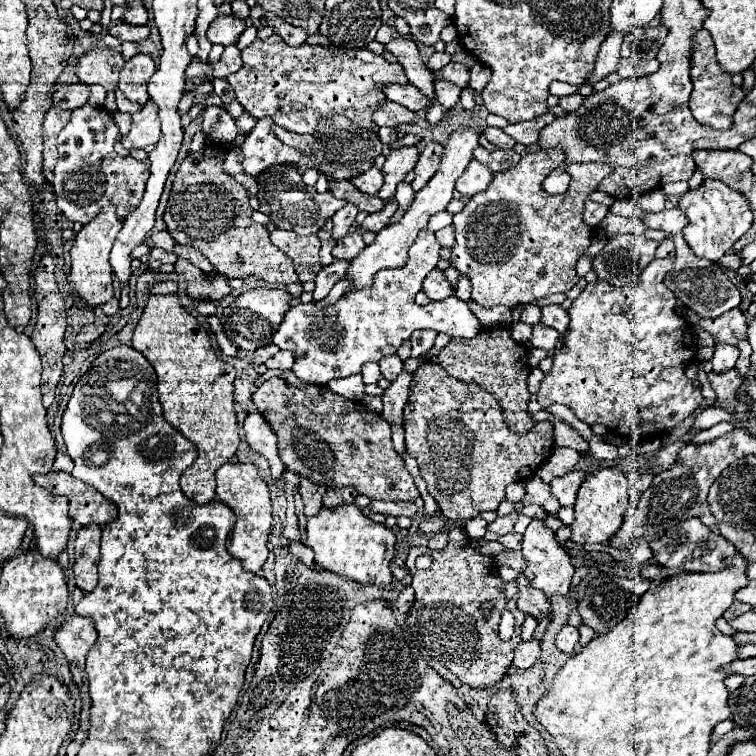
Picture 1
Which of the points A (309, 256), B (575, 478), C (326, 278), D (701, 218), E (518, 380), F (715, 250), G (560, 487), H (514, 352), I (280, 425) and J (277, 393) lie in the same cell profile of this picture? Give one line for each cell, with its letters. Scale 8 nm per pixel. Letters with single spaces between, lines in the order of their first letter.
A
B G
C
D F
E H
I J

